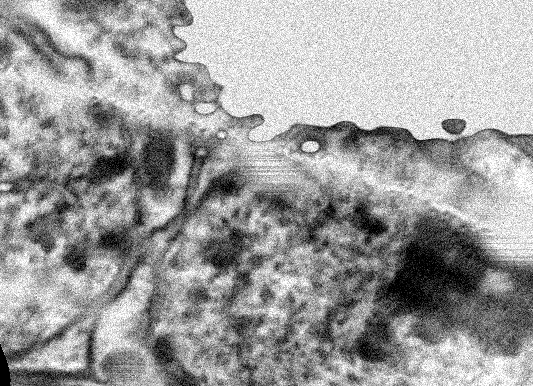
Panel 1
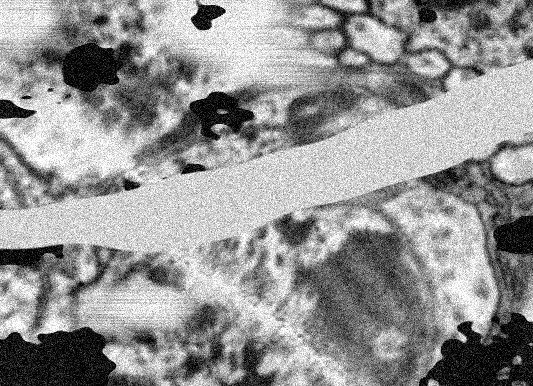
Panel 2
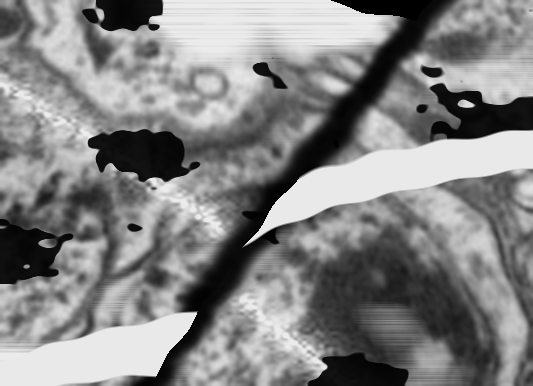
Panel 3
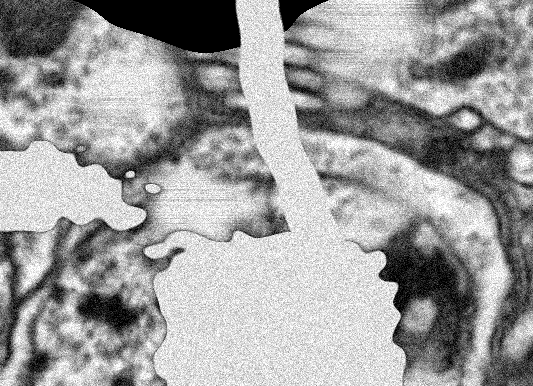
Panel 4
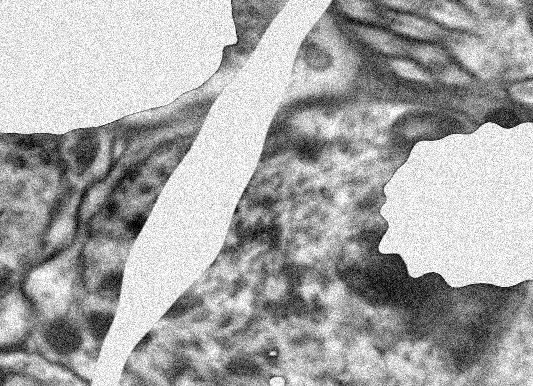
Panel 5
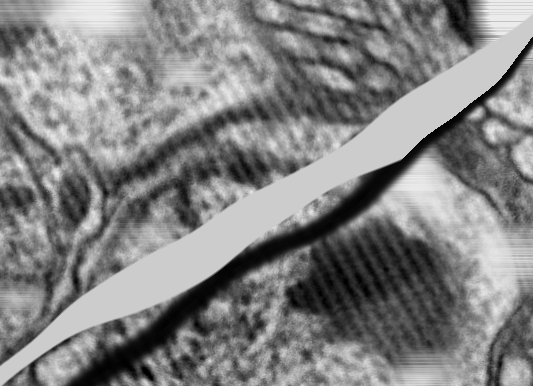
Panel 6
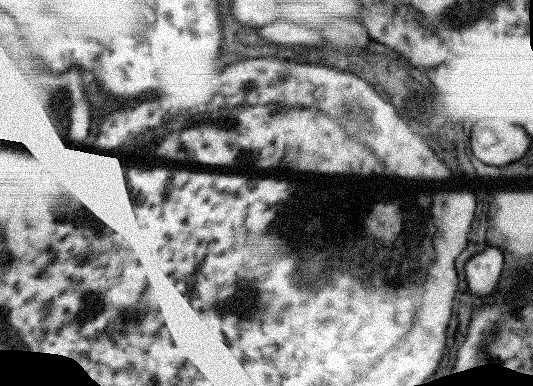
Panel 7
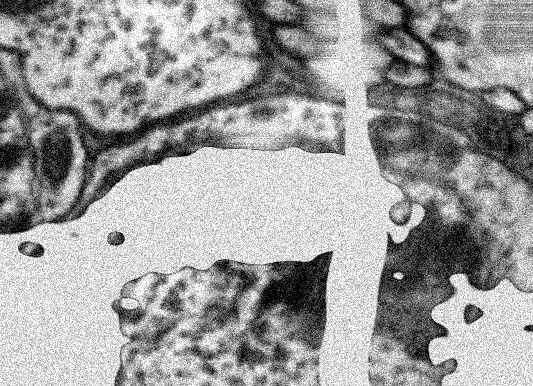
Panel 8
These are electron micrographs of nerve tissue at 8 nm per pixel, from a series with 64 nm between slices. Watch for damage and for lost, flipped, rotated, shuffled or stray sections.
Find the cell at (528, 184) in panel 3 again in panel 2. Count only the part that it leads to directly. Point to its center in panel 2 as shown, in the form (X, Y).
(516, 165)

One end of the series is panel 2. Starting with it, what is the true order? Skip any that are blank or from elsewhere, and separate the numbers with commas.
2, 5, 6, 8, 1, 7, 4, 3

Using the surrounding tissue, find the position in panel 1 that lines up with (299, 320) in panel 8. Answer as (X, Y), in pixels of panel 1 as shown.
(415, 316)

